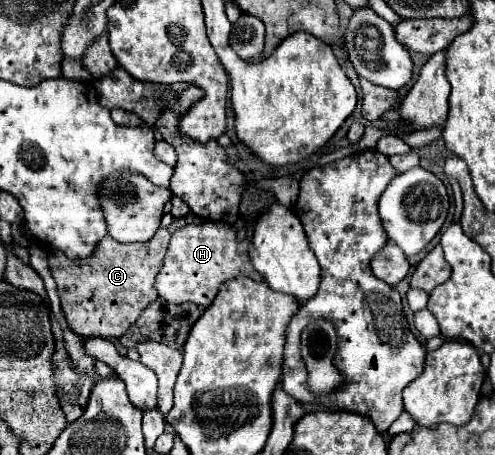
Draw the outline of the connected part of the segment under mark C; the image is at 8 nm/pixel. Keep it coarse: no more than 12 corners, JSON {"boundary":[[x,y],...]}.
{"boundary":[[171,233],[51,249],[69,327],[121,337],[157,299]]}

